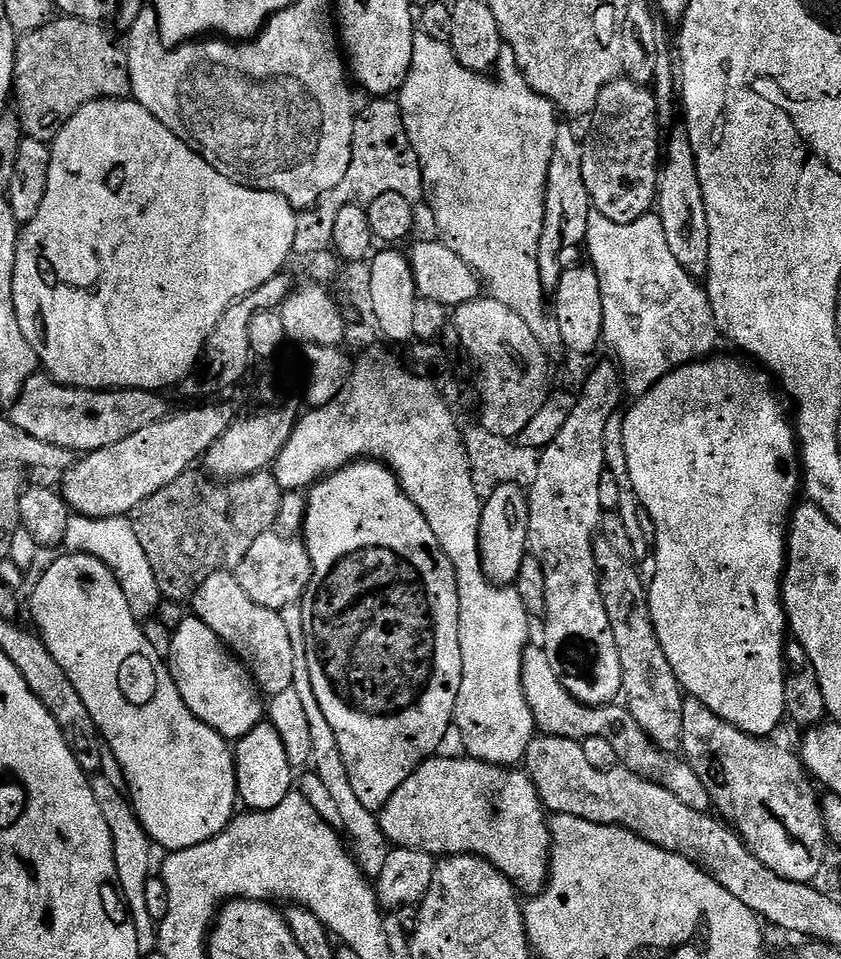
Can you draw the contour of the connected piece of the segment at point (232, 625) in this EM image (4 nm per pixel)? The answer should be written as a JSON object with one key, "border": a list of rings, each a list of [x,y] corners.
{"border":[[[231,571],[215,572],[196,586],[196,592],[190,601],[191,611],[218,638],[228,645],[237,660],[252,673],[254,683],[265,697],[273,698],[283,691],[293,689],[296,669],[296,648],[292,645],[292,632],[275,608],[260,606],[250,598],[240,585],[239,575]]]}

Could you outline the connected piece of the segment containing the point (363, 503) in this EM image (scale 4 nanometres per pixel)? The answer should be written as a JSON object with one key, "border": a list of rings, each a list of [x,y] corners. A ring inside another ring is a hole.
{"border":[[[353,462],[342,470],[319,481],[311,489],[312,497],[308,500],[308,513],[304,516],[304,533],[302,539],[309,549],[315,550],[314,572],[320,580],[320,593],[316,596],[316,605],[312,608],[312,632],[316,635],[316,660],[320,669],[311,673],[313,696],[321,707],[333,729],[349,772],[350,785],[370,811],[379,813],[408,776],[411,776],[425,760],[439,749],[442,738],[453,727],[456,714],[456,703],[462,686],[462,650],[460,649],[460,596],[456,592],[456,570],[448,561],[448,555],[440,547],[430,522],[414,506],[414,502],[400,487],[391,468],[383,462]]]}

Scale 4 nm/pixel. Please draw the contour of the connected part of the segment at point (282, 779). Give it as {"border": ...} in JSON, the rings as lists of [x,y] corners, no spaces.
{"border":[[[271,722],[260,723],[249,736],[242,737],[235,745],[234,755],[238,796],[245,809],[252,812],[272,811],[294,791],[294,767],[283,738]]]}

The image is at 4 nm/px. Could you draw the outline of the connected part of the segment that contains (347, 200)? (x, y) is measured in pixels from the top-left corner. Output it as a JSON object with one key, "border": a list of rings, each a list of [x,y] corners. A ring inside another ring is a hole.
{"border":[[[376,98],[370,103],[373,104],[359,109],[354,126],[350,170],[346,170],[346,178],[332,192],[331,203],[336,203],[336,206],[367,206],[372,200],[381,198],[382,194],[394,191],[413,202],[423,201],[426,196],[424,172],[420,169],[420,159],[406,134],[399,103],[392,98]]]}

